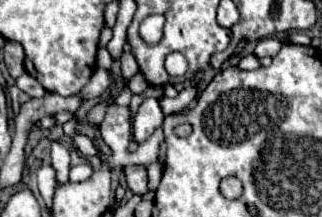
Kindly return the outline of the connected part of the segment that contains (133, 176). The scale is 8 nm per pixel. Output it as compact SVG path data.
M125 167L127 185L135 195L145 195L149 191L147 187L147 169L145 167Z

